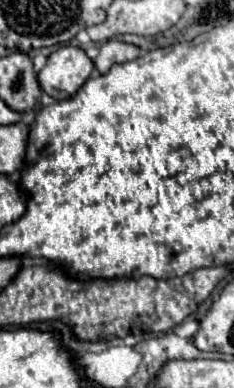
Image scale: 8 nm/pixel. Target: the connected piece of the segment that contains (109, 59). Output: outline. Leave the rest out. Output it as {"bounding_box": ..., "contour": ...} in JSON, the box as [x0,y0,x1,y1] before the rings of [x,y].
{"bounding_box":[93,40,139,74],"contour":[[[109,40],[99,48],[99,54],[97,54],[97,58],[93,58],[93,64],[101,74],[107,74],[113,64],[131,62],[137,56],[139,56],[137,46],[131,46],[131,44],[119,42],[119,40]]]}

